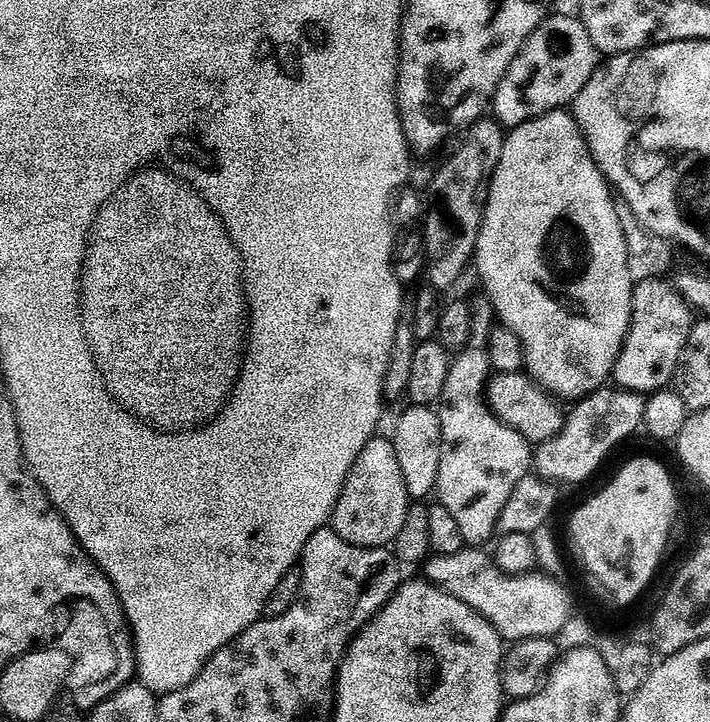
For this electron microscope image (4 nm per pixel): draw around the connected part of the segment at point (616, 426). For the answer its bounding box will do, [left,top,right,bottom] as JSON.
[535,386,645,484]

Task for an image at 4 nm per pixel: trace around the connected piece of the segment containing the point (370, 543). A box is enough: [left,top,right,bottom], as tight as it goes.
[330,434,410,548]

